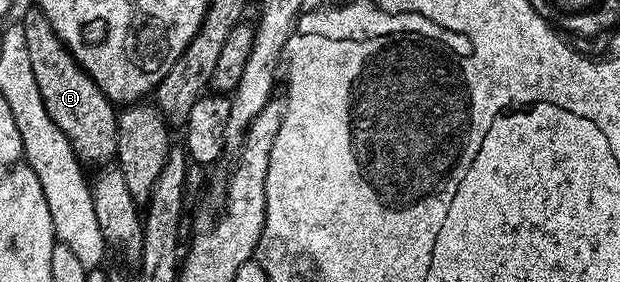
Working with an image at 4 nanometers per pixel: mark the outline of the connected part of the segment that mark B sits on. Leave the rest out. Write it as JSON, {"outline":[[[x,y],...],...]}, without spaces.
{"outline":[[[51,29],[44,30],[26,30],[27,53],[24,56],[31,72],[32,86],[39,99],[45,102],[43,111],[50,115],[50,124],[56,126],[58,132],[69,140],[82,164],[112,160],[117,154],[118,112],[114,104],[101,92],[99,85],[95,85],[91,76],[73,60],[73,55],[63,46],[60,37]]]}

